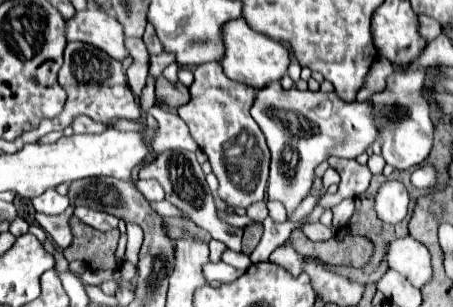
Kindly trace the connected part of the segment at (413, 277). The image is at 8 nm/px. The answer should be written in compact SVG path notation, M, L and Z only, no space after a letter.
M410 236L392 242L388 246L386 260L392 270L404 274L416 288L426 286L426 282L430 282L430 278L434 276L430 264L430 252L426 250L426 246L422 246L422 242Z

